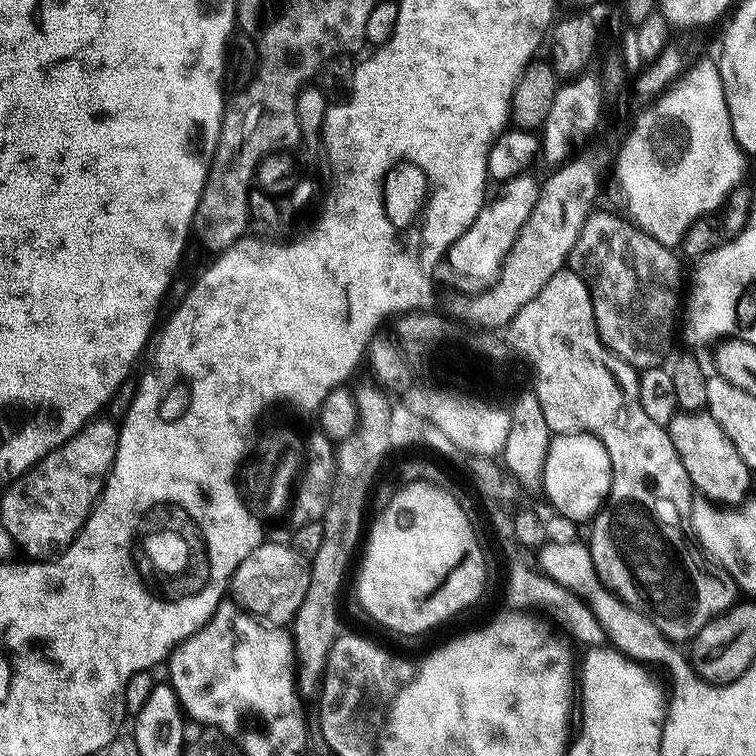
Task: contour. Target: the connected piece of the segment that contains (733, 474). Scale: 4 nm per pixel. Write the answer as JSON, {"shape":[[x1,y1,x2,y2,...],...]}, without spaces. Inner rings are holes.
{"shape":[[679,411,666,427,674,442,674,450,678,450,682,466,686,466,686,474,699,495,721,506,740,506,749,499,753,469,738,454,734,442,726,438,726,430,718,426,714,417,707,411]]}

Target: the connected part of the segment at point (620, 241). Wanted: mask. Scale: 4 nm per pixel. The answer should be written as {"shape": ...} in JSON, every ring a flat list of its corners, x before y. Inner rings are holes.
{"shape":[[594,210,586,218,586,226,582,228,582,234,578,234,578,242,568,255,567,267,588,283,600,341,631,368,659,368,665,363,664,359,672,348,672,335,676,332,676,311,682,308,681,257,676,257,677,253,673,249,660,245,650,234,636,227,631,219,600,211]]}

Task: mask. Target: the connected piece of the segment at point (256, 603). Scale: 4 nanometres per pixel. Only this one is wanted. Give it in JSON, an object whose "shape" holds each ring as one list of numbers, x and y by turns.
{"shape":[[265,542,259,544,232,575,230,596,245,612,257,618,266,618,269,625,284,626,295,620,296,611,302,606,302,598,306,598,309,586,309,561,295,547]]}

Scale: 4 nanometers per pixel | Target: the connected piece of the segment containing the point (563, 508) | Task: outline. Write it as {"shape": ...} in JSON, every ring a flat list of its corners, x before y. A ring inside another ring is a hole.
{"shape":[[562,432,553,435,544,467,542,489,548,500,568,520,591,521,604,507,612,490,612,463,606,446,588,432]]}

